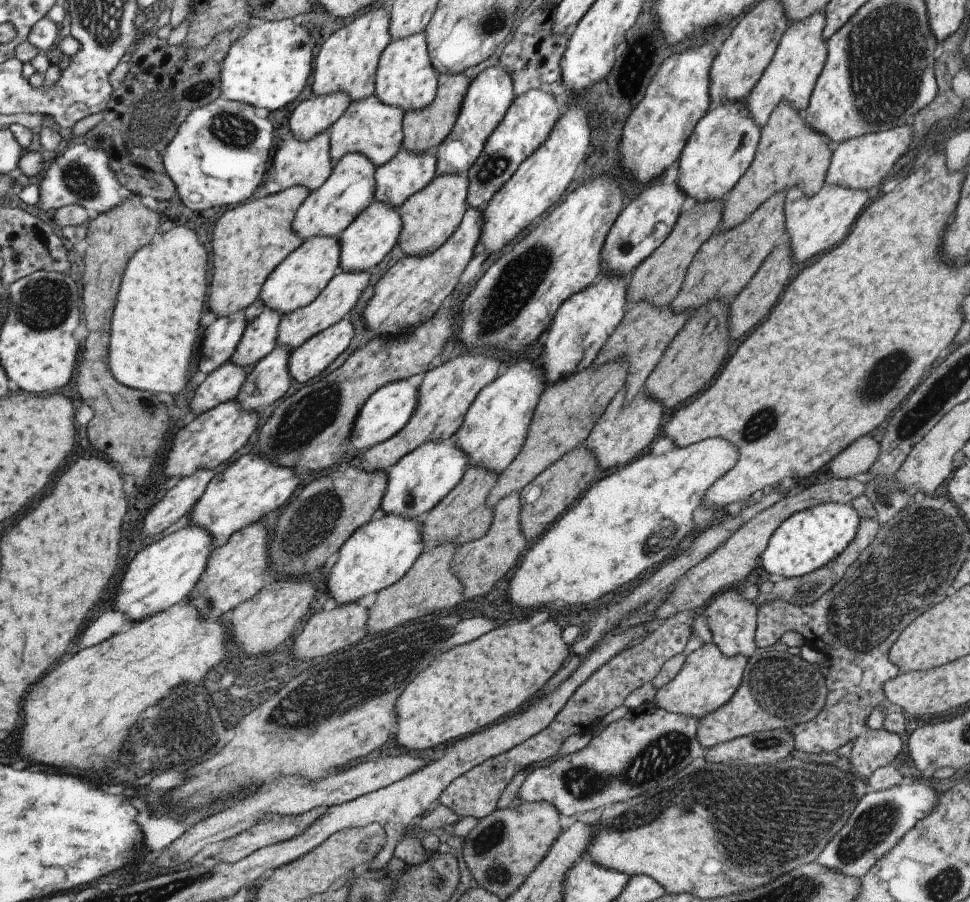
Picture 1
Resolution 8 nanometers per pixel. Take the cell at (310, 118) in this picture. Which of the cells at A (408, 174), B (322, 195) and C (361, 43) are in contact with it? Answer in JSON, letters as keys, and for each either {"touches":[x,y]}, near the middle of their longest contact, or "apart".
{"A":"apart","B":"apart","C":{"touches":[334,92]}}

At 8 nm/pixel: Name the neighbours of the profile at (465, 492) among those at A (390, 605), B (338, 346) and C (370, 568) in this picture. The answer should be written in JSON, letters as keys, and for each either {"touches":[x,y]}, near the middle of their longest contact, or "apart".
{"A":{"touches":[441,544]},"B":"apart","C":{"touches":[421,533]}}

